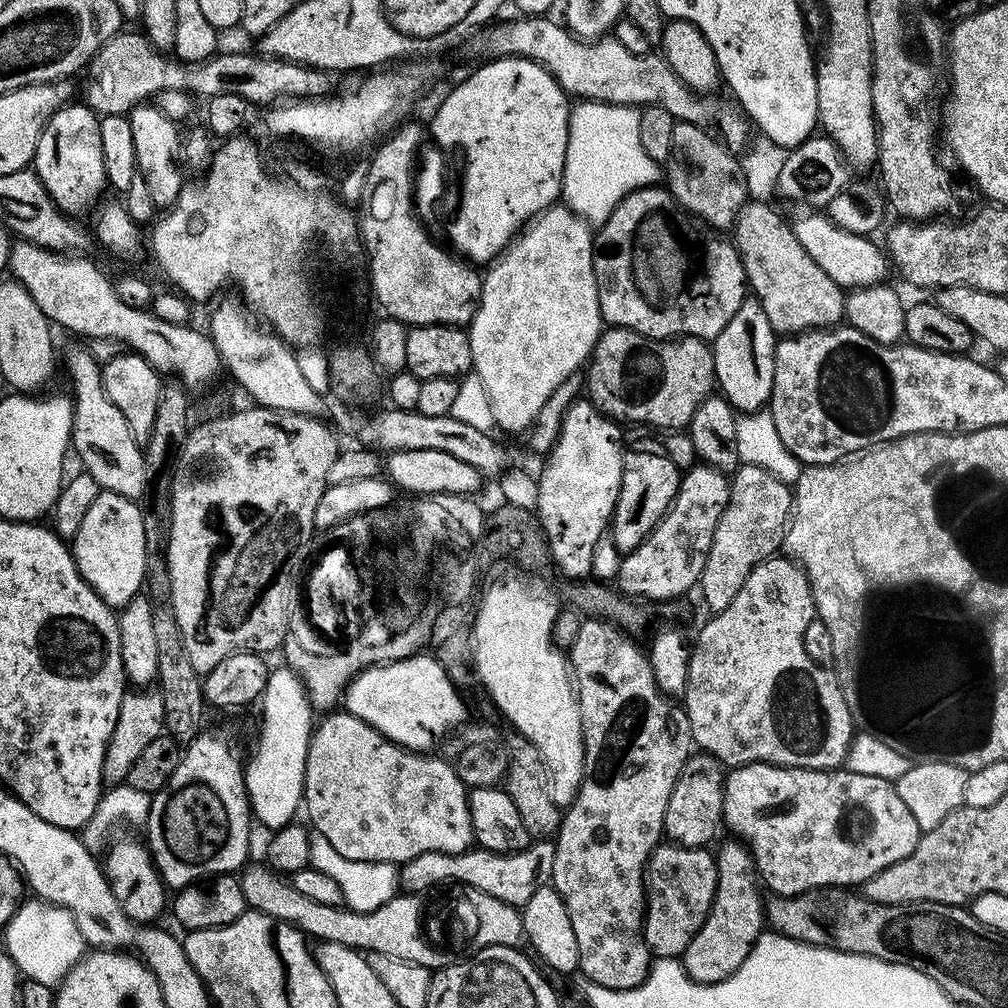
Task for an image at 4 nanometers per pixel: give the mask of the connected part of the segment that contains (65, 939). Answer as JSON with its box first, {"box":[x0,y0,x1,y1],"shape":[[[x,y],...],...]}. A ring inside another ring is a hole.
{"box":[3,896,88,988],"shape":[[[36,896],[25,899],[10,922],[4,926],[3,932],[6,944],[4,950],[15,962],[21,975],[53,988],[64,980],[88,948],[74,914],[65,907],[58,907]]]}

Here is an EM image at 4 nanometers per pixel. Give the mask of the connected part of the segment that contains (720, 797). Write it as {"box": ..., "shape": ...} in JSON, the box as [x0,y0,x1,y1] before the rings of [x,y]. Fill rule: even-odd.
{"box":[664,754,726,848],"shape":[[[693,754],[684,764],[678,782],[674,782],[674,794],[666,802],[664,819],[665,837],[685,848],[699,848],[710,844],[724,818],[724,778],[726,768],[721,761],[707,754]]]}

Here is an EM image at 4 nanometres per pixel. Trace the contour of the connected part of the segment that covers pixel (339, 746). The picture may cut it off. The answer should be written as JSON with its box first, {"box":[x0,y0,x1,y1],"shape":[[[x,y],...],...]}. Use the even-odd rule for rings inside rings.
{"box":[303,710,474,866],"shape":[[[338,710],[328,716],[324,721],[319,721],[308,744],[308,761],[304,771],[304,799],[303,807],[308,807],[308,816],[312,819],[315,831],[324,836],[338,854],[351,860],[365,860],[375,864],[395,864],[397,866],[406,863],[407,860],[418,858],[418,854],[427,852],[445,852],[451,856],[457,856],[459,852],[467,852],[473,847],[474,835],[472,833],[472,819],[470,818],[470,806],[468,805],[469,789],[458,778],[455,767],[444,760],[435,760],[435,755],[410,752],[407,748],[400,747],[392,740],[387,740],[377,728],[372,728],[366,722],[362,722],[357,716],[351,716],[346,710]]]}

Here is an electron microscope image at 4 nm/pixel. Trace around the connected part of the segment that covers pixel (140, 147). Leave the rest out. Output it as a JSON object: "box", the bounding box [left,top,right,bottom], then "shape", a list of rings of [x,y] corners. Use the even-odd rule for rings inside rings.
{"box":[130,102,186,210],"shape":[[[143,102],[130,112],[134,146],[136,147],[136,167],[139,175],[146,182],[148,193],[157,209],[168,210],[180,196],[184,188],[184,164],[182,157],[186,152],[186,144],[180,141],[177,121],[170,119],[155,103]]]}

